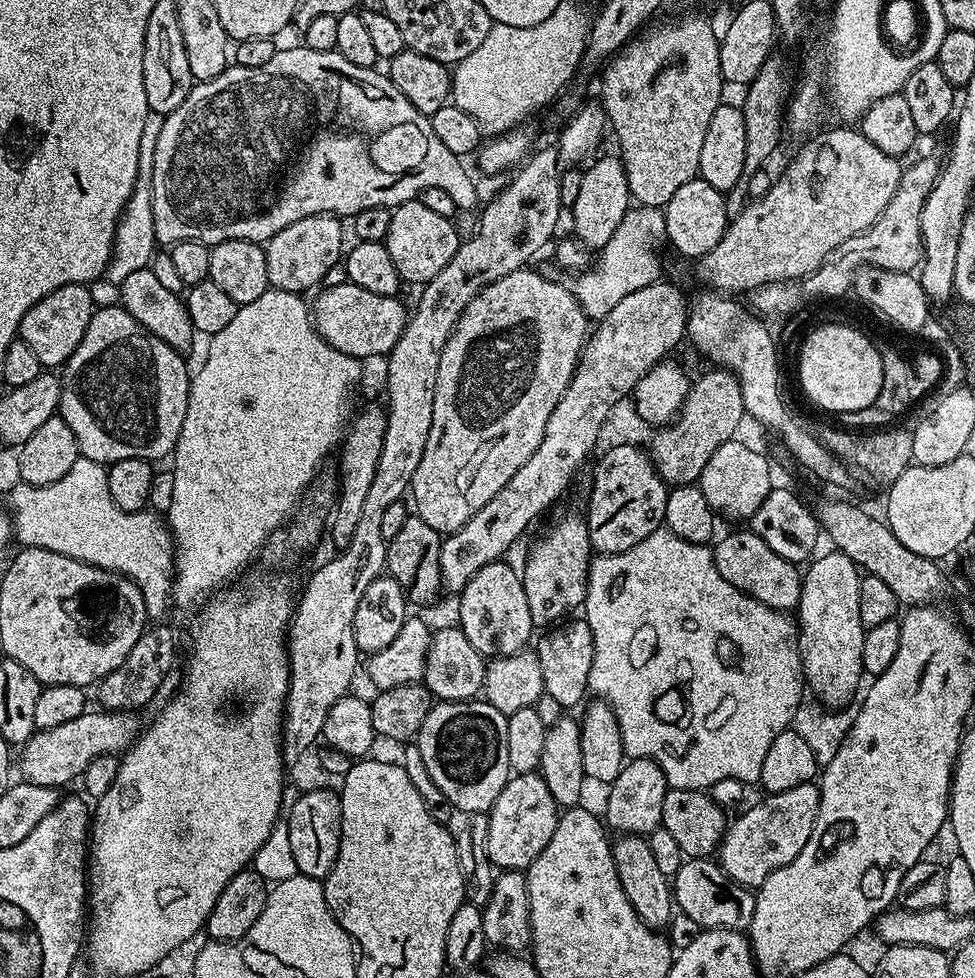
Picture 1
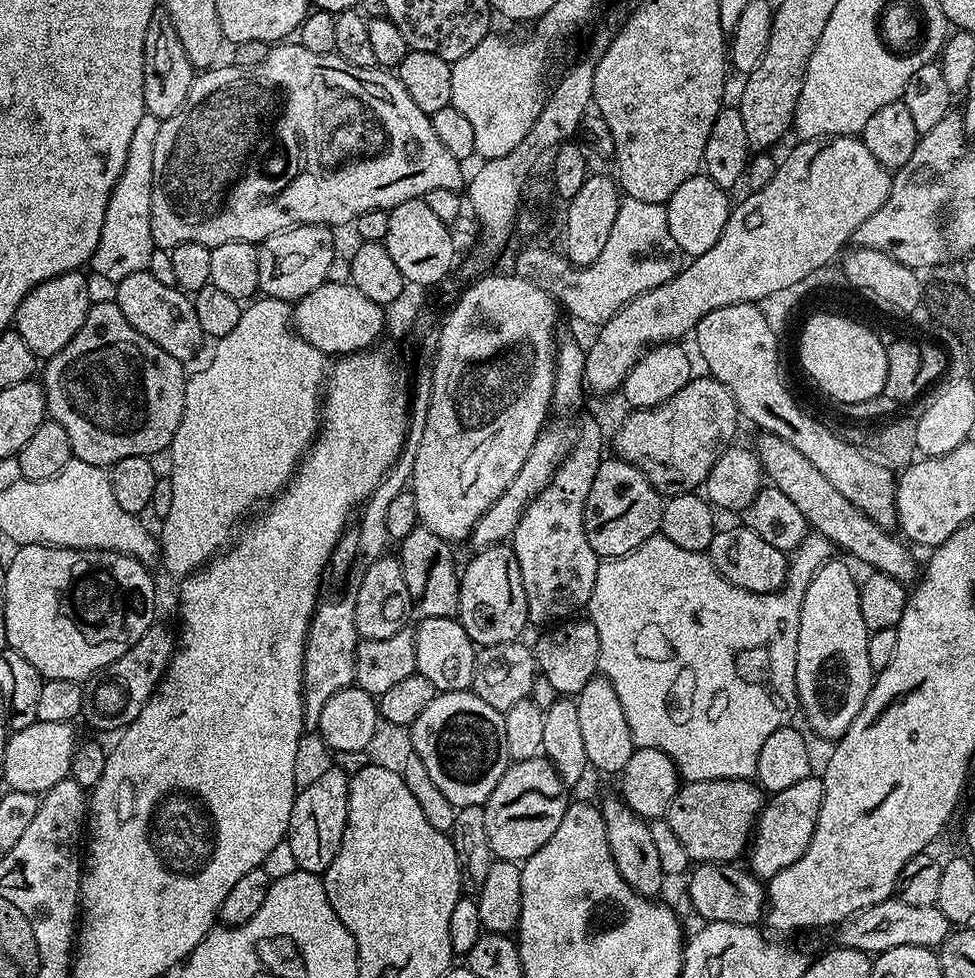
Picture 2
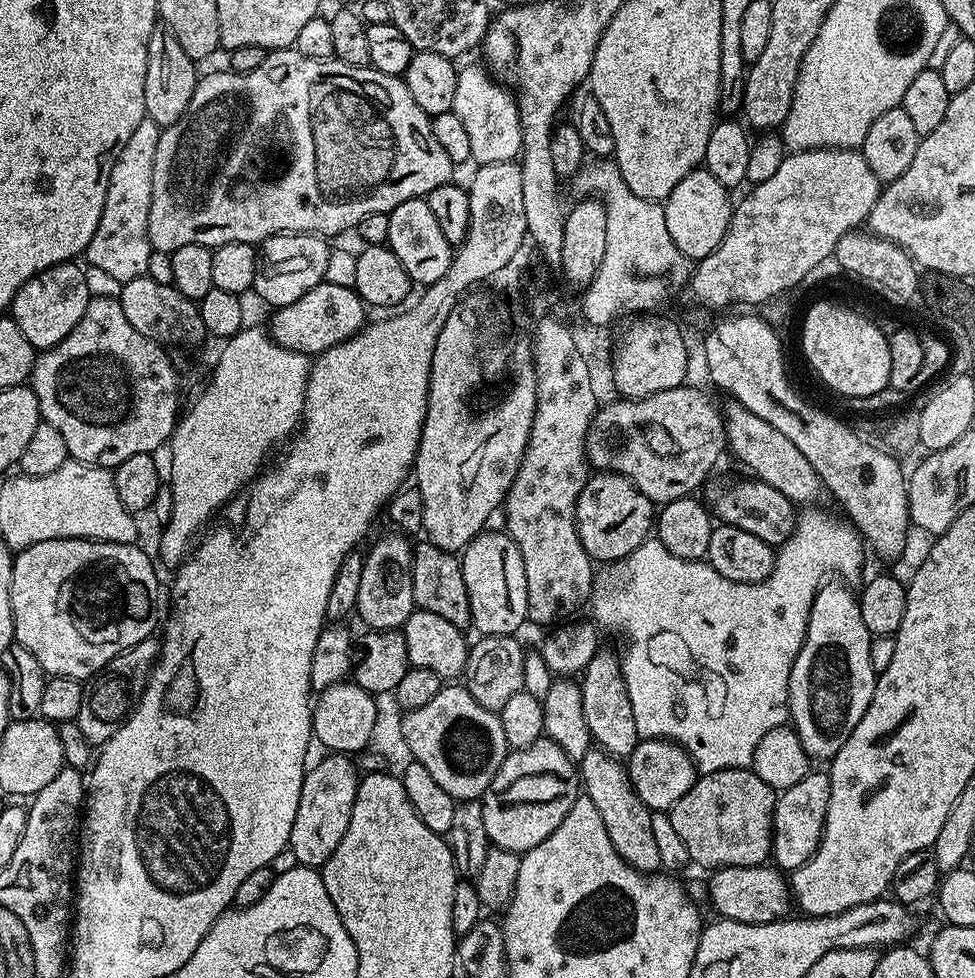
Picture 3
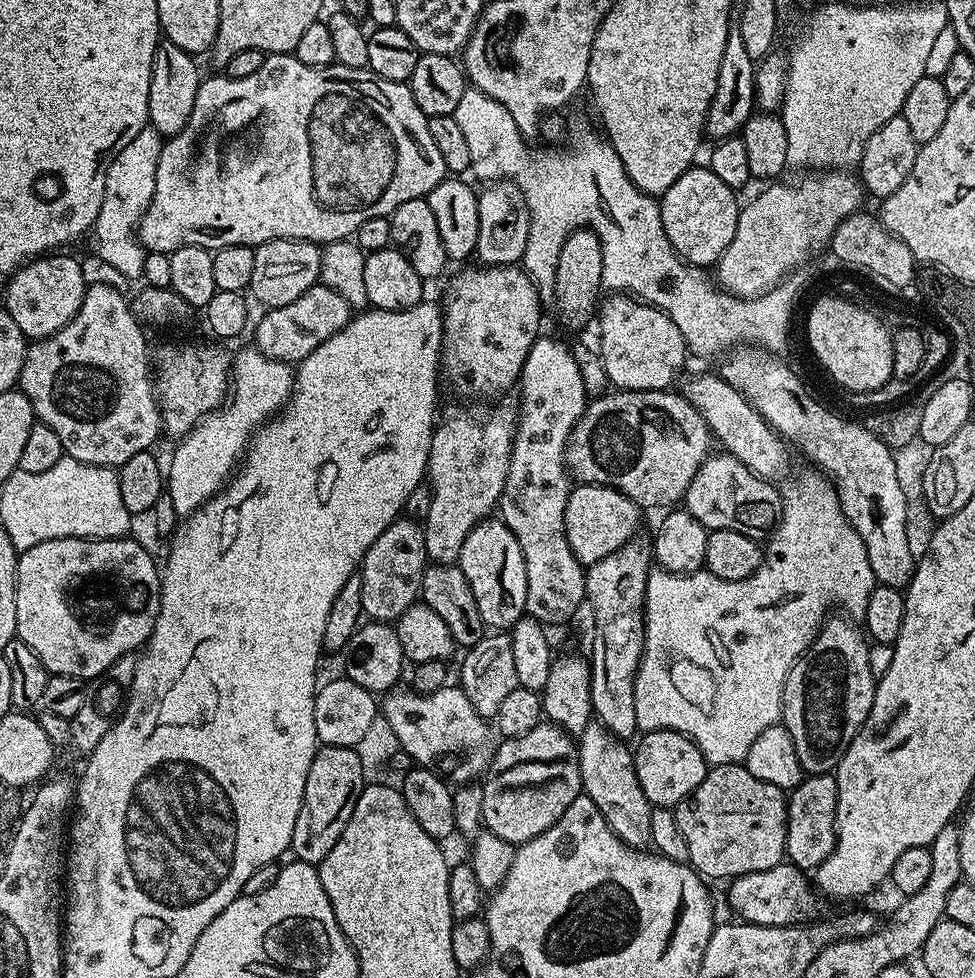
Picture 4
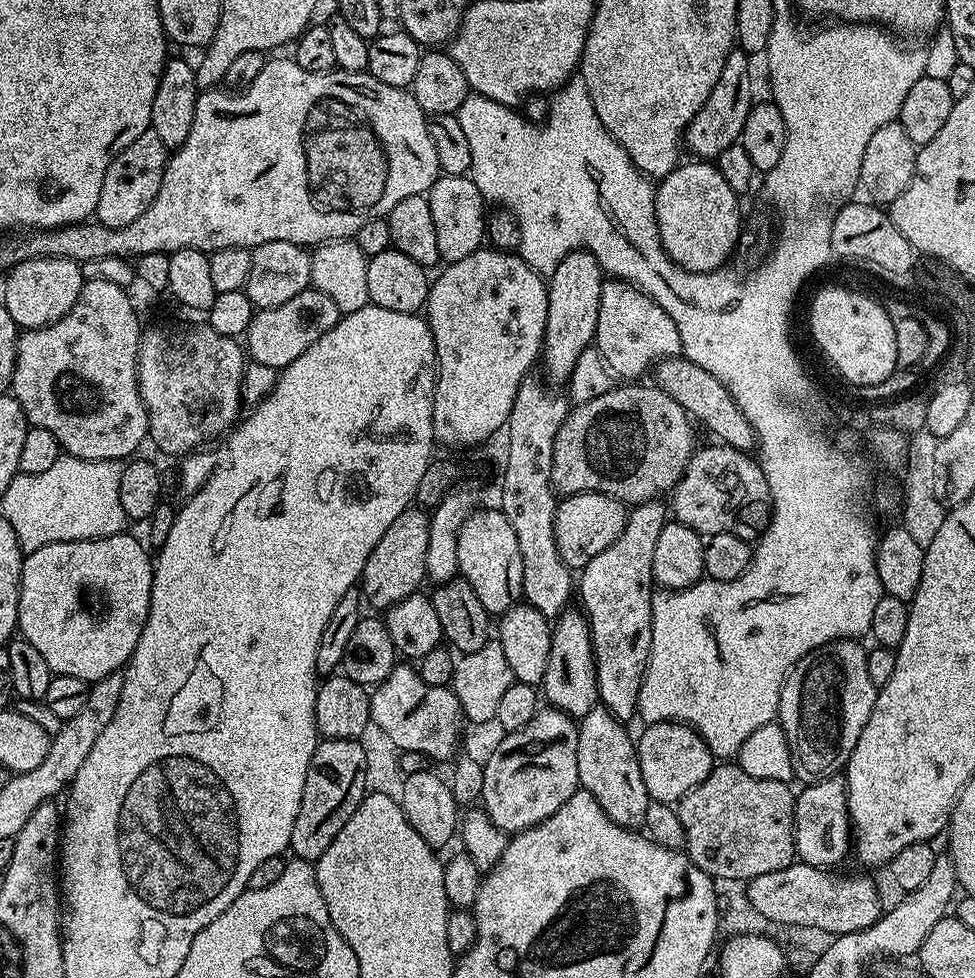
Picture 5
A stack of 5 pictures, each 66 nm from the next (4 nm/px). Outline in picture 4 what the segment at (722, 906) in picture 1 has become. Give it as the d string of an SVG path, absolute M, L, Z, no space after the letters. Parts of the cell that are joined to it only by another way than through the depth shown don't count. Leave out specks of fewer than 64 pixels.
M790 863L770 866L770 870L758 870L754 874L742 874L727 885L728 904L737 912L739 919L746 924L758 926L778 926L807 924L821 915L821 897L813 881L806 877L805 869L796 868Z

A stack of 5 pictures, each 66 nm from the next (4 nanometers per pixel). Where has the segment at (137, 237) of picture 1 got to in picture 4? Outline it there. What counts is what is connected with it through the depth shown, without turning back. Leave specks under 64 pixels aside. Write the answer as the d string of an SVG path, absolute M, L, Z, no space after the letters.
M151 126L144 128L132 139L131 142L123 148L110 162L106 170L106 190L102 190L102 210L98 210L98 218L94 225L94 233L100 239L100 256L116 272L121 272L124 276L132 276L141 271L144 266L145 249L142 247L139 239L134 238L137 235L142 218L154 198L154 182L158 178L158 158L162 154L162 146L165 137L161 136L157 128Z

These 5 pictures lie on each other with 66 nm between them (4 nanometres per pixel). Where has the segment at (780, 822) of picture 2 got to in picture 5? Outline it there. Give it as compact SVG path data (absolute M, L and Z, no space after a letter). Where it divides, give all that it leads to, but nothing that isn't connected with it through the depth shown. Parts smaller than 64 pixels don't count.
M843 775L801 787L794 810L794 846L799 863L815 868L840 866L853 847L852 822L848 818L848 785Z

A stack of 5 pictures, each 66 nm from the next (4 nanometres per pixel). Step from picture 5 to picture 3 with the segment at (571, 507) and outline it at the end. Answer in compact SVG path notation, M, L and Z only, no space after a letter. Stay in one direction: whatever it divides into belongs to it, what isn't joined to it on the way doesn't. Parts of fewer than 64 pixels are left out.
M597 471L589 475L577 499L576 526L577 536L593 561L615 562L649 539L654 528L654 505L638 486L634 486L634 482L624 476L617 472Z

